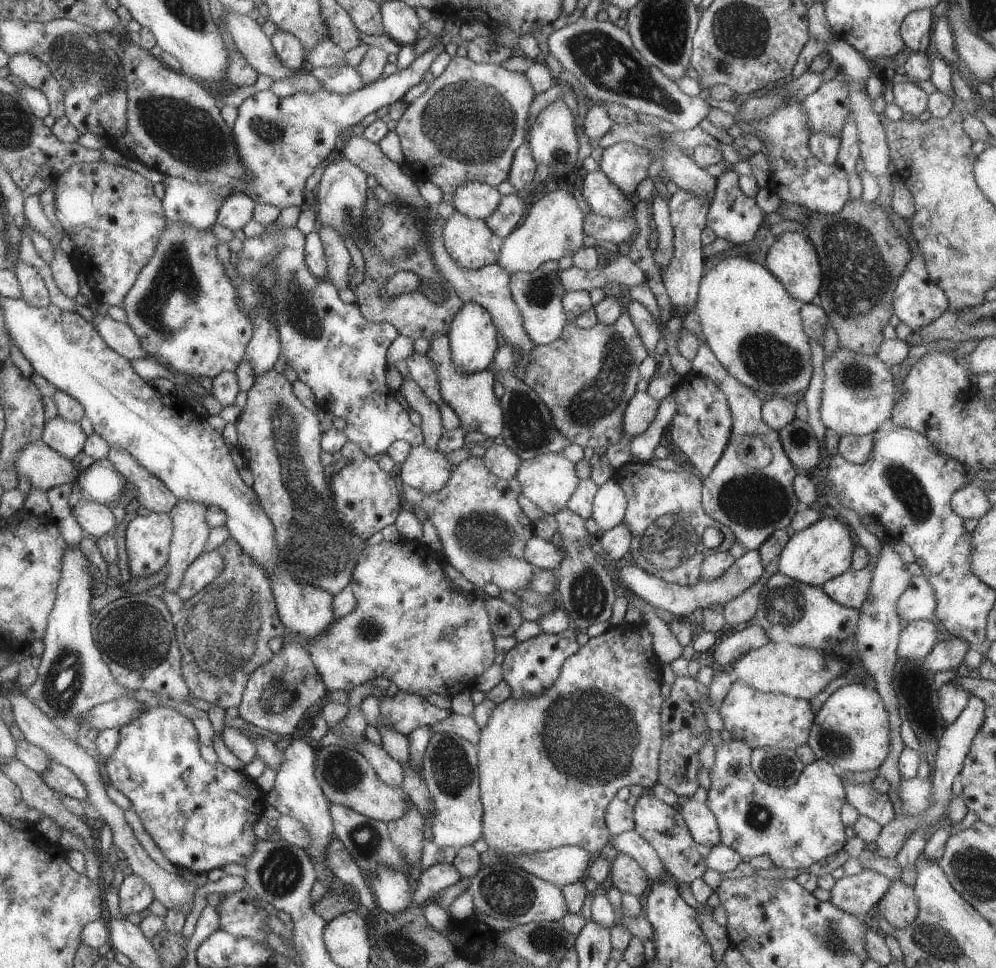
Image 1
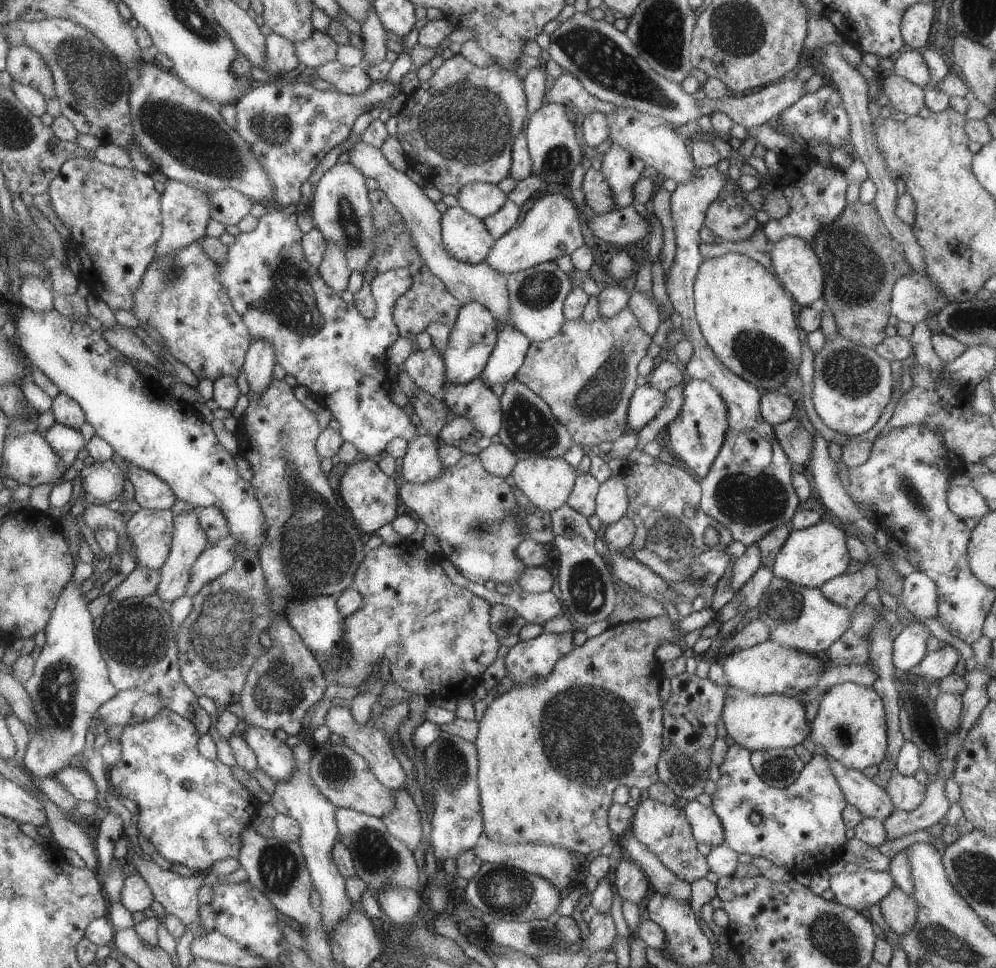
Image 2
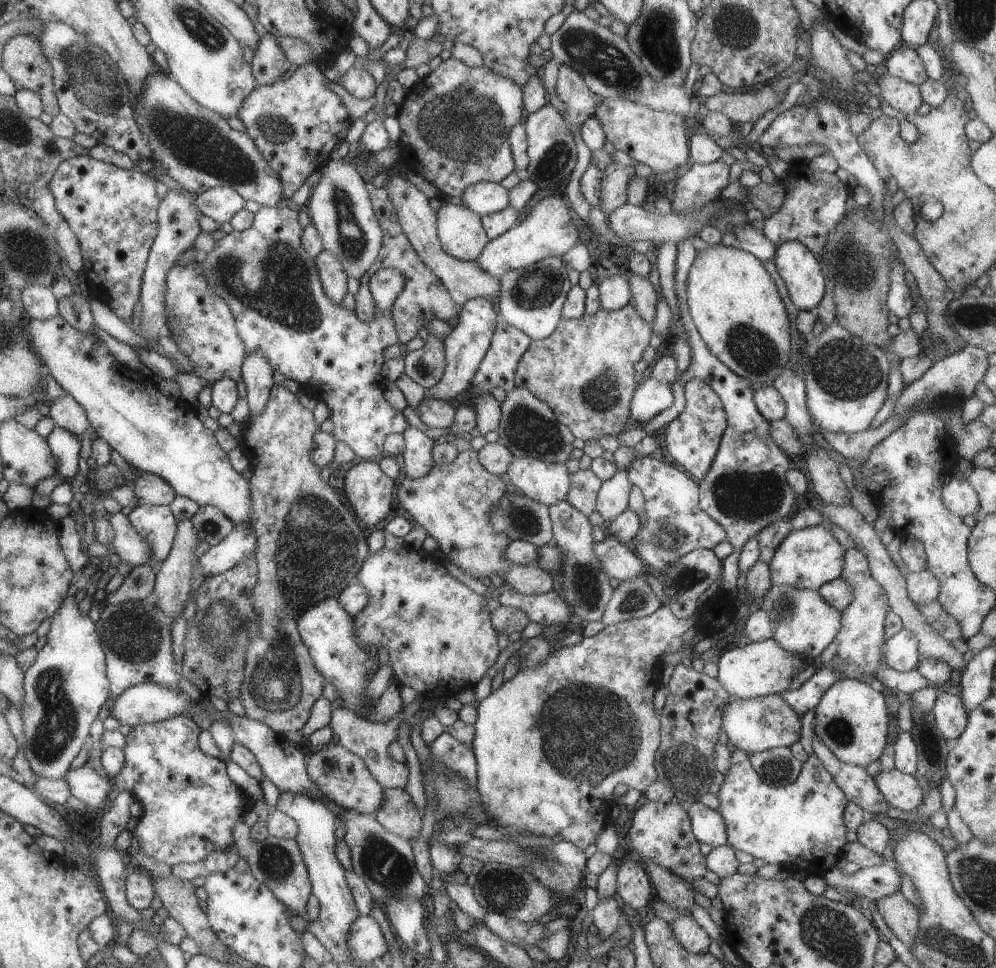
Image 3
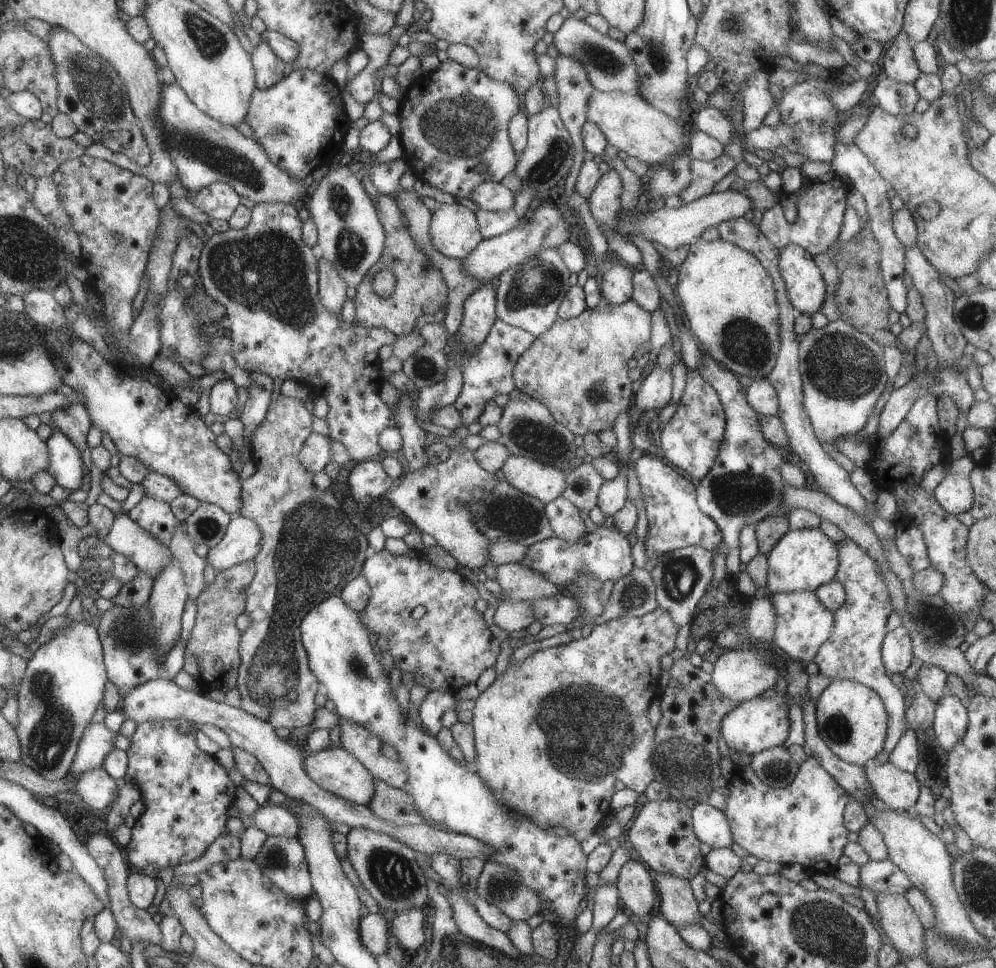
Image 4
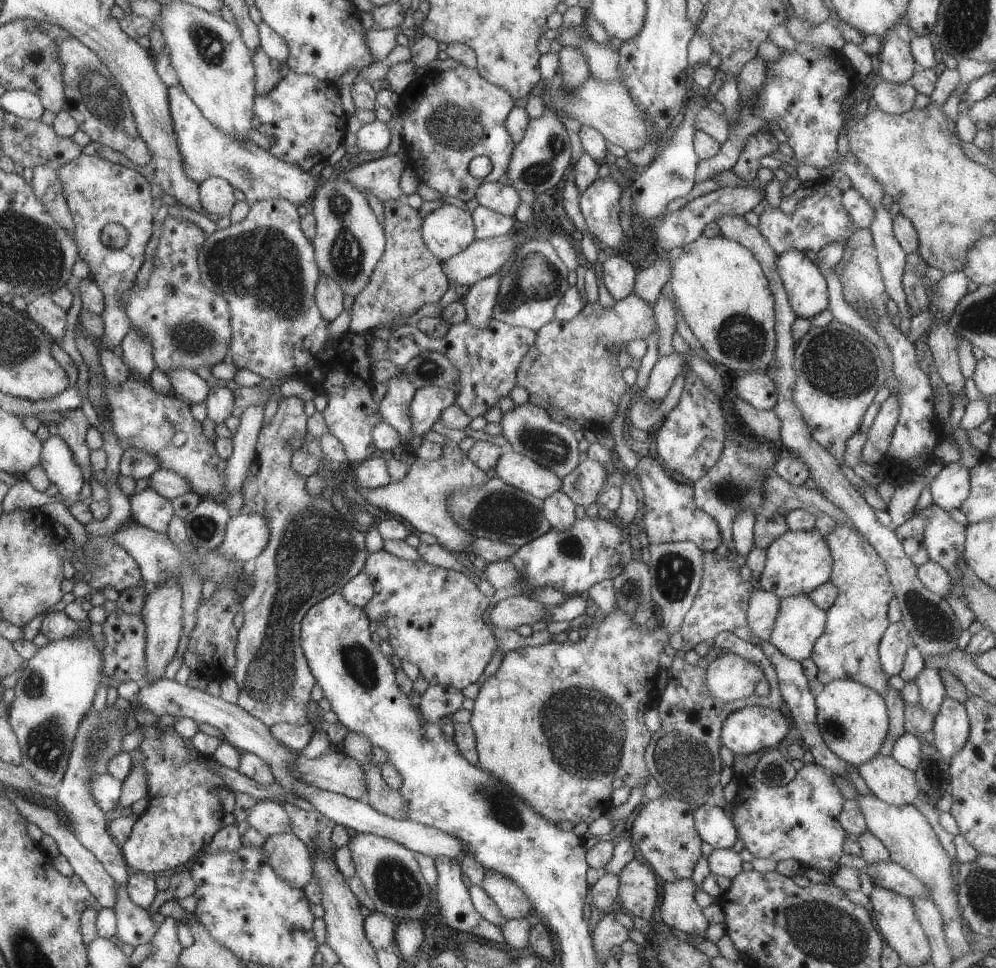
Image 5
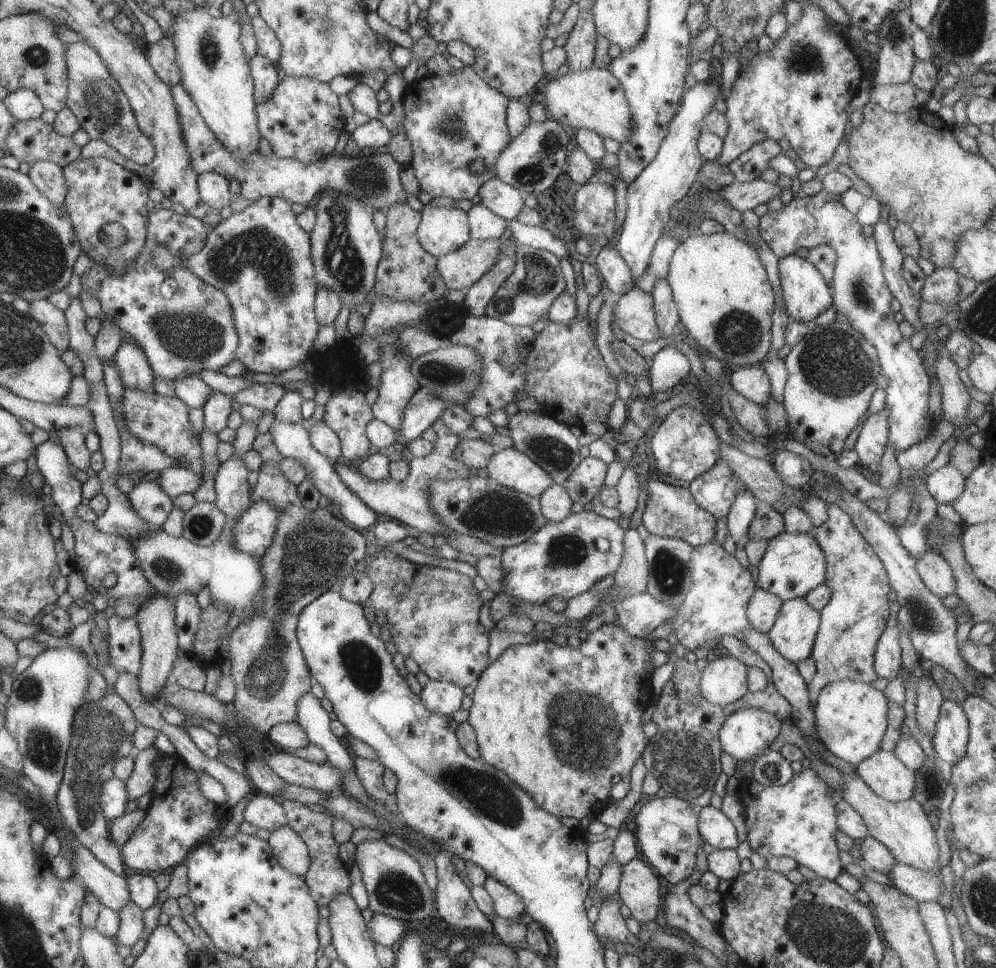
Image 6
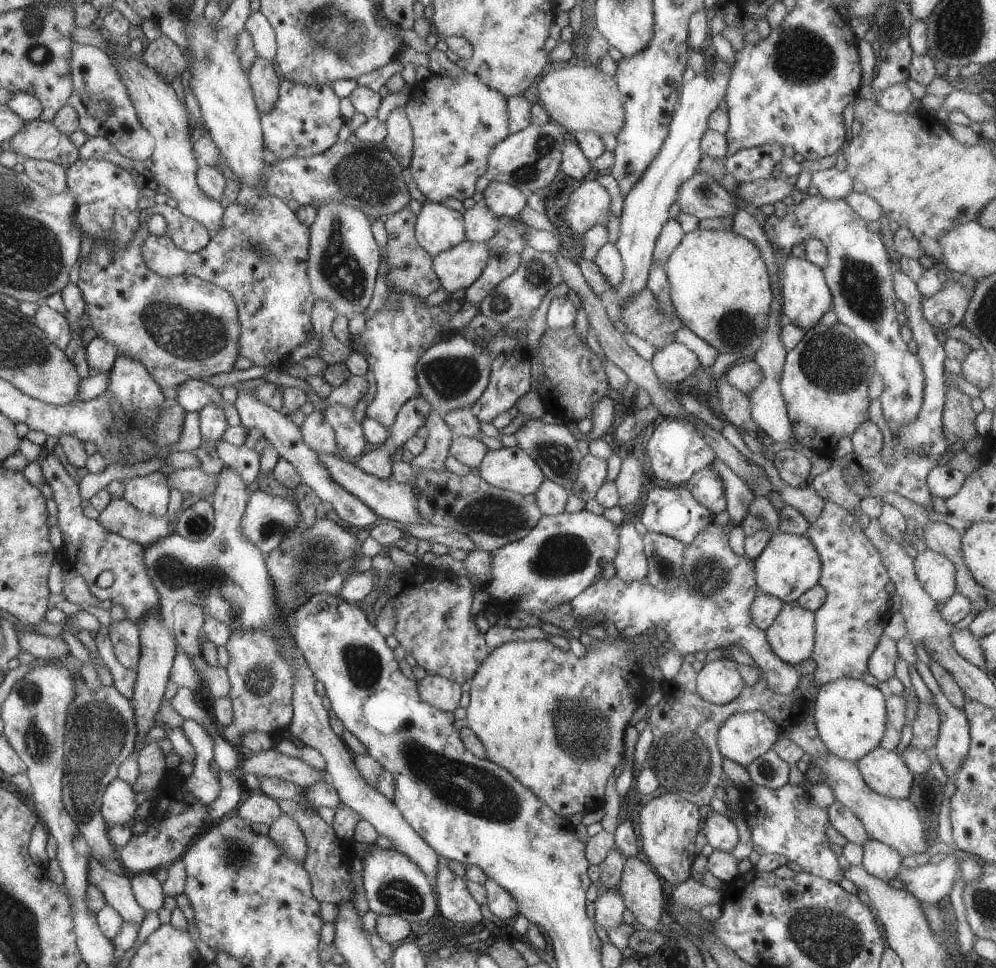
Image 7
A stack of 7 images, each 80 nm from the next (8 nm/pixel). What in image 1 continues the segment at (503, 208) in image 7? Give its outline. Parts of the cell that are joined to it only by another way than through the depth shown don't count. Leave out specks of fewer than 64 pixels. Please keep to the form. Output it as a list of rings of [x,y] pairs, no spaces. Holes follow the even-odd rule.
[[[467,181],[455,189],[451,204],[454,210],[463,216],[484,220],[497,208],[501,197],[496,187],[477,181]]]

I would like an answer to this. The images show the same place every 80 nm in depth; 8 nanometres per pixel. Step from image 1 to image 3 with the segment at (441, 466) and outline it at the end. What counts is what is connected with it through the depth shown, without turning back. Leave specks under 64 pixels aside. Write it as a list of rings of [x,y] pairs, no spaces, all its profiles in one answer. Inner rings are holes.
[[[409,424],[401,436],[404,440],[402,457],[405,477],[418,479],[425,476],[435,465],[431,451],[438,441],[429,439],[424,433]]]

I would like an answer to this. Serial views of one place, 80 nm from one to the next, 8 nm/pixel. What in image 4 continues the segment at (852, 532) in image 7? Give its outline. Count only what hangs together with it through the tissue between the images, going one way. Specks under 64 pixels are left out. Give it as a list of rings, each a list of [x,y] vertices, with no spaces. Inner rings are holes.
[[[850,538],[836,543],[836,547],[838,569],[833,579],[844,588],[845,598],[843,604],[832,611],[833,630],[828,639],[818,648],[813,661],[818,666],[818,672],[830,678],[831,681],[841,679],[855,681],[868,686],[879,695],[888,716],[882,751],[889,754],[906,729],[904,694],[889,678],[880,653],[883,637],[887,633],[885,631],[886,618],[892,610],[890,598],[882,578],[878,575],[875,562],[866,551]]]

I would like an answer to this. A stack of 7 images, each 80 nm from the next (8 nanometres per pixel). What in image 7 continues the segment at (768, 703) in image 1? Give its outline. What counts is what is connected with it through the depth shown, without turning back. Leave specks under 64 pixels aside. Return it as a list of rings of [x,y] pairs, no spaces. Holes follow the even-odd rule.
[[[759,711],[733,713],[718,728],[716,736],[719,752],[746,767],[760,754],[772,748],[780,728]]]

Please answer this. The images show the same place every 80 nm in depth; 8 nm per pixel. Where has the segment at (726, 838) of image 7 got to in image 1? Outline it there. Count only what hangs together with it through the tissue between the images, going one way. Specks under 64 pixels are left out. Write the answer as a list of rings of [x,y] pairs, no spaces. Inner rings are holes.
[[[688,797],[681,805],[680,815],[688,828],[691,838],[703,846],[715,846],[720,843],[720,832],[715,815],[705,806],[705,803]]]

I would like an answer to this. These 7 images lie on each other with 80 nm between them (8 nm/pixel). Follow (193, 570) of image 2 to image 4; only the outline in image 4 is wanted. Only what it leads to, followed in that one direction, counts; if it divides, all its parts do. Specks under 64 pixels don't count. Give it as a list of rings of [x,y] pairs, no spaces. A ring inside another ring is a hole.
[[[233,514],[223,538],[204,557],[215,573],[253,559],[259,552],[261,533],[258,526],[240,514]]]

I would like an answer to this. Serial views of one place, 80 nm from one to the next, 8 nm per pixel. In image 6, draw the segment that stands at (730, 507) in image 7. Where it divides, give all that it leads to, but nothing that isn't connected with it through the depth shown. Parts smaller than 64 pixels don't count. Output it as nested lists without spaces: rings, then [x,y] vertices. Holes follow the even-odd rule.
[[[747,490],[737,491],[726,516],[728,534],[736,546],[744,548],[748,538],[748,526],[756,511],[756,498]]]

